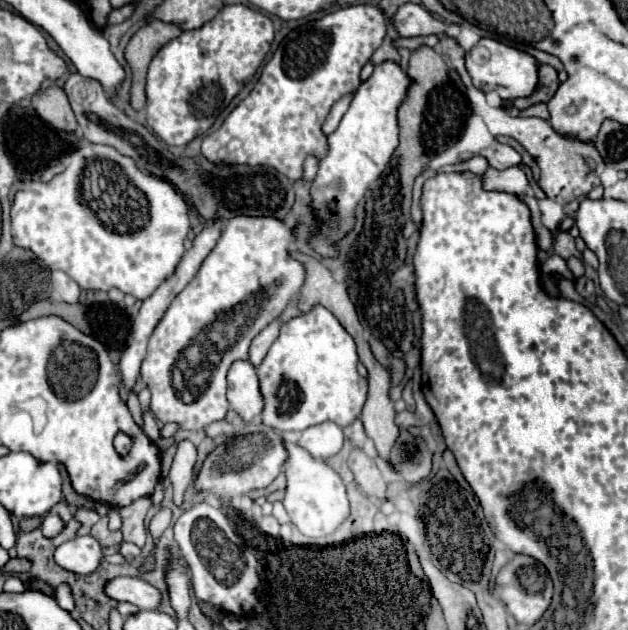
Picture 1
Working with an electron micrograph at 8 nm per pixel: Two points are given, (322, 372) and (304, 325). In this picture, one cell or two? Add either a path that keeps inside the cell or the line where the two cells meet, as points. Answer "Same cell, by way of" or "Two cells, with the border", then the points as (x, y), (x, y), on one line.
Same cell, by way of (300, 339)

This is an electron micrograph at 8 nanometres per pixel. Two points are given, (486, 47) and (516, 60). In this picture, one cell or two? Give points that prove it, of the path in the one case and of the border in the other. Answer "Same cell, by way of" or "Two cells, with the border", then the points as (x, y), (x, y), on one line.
Same cell, by way of (501, 50)

